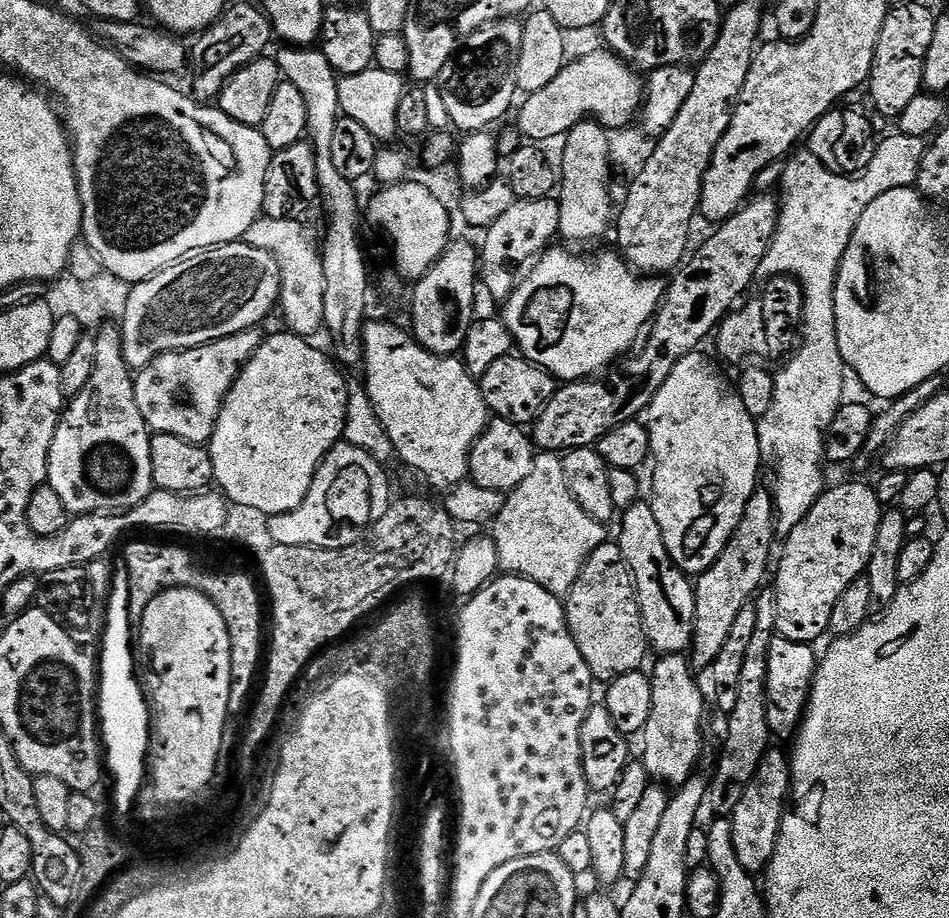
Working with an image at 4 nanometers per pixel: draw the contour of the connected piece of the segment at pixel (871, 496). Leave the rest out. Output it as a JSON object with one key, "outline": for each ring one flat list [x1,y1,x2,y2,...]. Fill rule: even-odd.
{"outline":[[840,484,837,488,829,487,818,502,794,526,792,533,783,541,784,553,780,556,780,565,775,565,776,585,776,632,794,642,812,644,820,635,828,632,830,614,834,602,842,598,842,593,854,578,865,575,870,562,870,550,874,550,874,538,878,538,878,526,882,515,882,505,876,497,875,487,864,484]]}

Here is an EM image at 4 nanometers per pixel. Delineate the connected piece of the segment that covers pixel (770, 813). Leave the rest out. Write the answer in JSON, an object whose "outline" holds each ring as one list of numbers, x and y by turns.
{"outline":[[776,746,769,747,762,762,758,762,758,770,750,786,746,786,746,794,742,794,738,806,734,806,734,810,730,813,734,830,734,850,738,854,738,862,742,862,747,872,763,873,774,858,774,850,778,846,780,837,780,827,784,821,786,805,789,803,792,791,792,765,789,753,779,752]]}

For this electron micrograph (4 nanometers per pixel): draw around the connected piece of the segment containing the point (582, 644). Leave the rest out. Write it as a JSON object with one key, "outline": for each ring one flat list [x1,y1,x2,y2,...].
{"outline":[[606,542,586,558,582,570,575,580,574,586,563,597,564,613,570,634,574,642,578,642,578,650,582,650,582,658,586,658,586,666,590,666,593,681,611,682,622,674,643,669,644,659,650,653,648,635,642,622,640,603,636,597,636,583,632,581,630,566,626,566,626,558,622,558,619,543]]}

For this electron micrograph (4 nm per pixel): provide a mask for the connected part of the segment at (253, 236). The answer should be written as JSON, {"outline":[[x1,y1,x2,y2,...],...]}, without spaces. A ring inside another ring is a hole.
{"outline":[[261,215,242,234,243,243,258,250,266,250,278,262,280,271,279,311,284,311,287,331,296,336,312,338,316,331,324,328,322,314,322,290,326,290,326,278,322,275,324,257,321,249,308,237,300,220,270,218]]}

